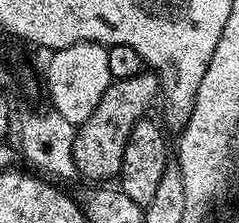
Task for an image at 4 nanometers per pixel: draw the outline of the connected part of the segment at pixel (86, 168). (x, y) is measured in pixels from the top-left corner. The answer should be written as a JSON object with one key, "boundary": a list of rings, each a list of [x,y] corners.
{"boundary":[[[141,72],[130,79],[113,81],[106,88],[106,92],[102,92],[102,100],[98,100],[98,106],[94,108],[94,112],[90,112],[88,119],[76,126],[72,159],[76,165],[76,173],[81,179],[83,177],[89,178],[92,184],[104,184],[109,181],[107,178],[115,179],[119,175],[124,163],[124,144],[127,142],[134,124],[149,113],[148,105],[155,98],[157,101],[160,94],[160,83],[161,81],[156,77],[155,73]]]}

